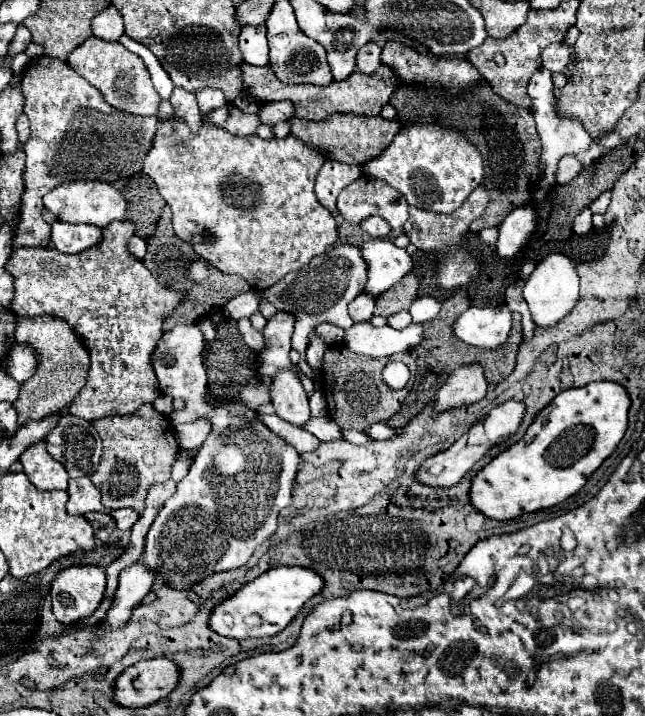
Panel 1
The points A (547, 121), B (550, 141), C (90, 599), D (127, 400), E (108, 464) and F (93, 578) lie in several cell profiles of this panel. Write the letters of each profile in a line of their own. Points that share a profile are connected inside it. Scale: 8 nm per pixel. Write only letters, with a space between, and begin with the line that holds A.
A B
C F
D
E

